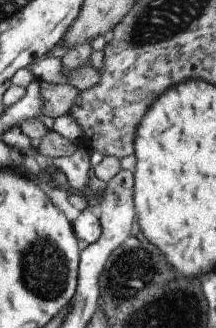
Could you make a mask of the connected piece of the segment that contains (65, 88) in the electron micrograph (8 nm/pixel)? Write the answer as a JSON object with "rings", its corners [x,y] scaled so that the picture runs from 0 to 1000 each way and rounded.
{"rings":[[[194,244],[181,265],[181,287],[204,302],[190,351],[264,363],[324,348],[324,332],[343,320],[343,302],[361,296],[361,284],[370,274],[324,253],[245,256]]]}

